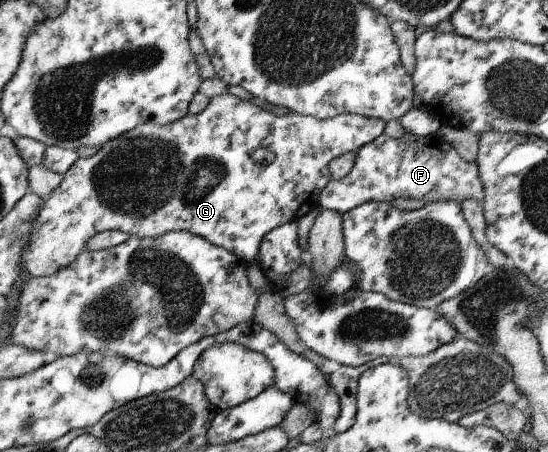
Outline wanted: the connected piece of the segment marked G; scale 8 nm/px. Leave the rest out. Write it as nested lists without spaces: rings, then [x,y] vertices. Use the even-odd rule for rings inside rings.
[[[227,92],[210,98],[210,104],[202,112],[186,114],[180,121],[175,121],[173,124],[161,126],[151,121],[136,126],[135,129],[131,129],[128,133],[123,133],[120,137],[114,138],[105,145],[101,145],[93,156],[78,158],[76,164],[67,173],[63,174],[64,177],[61,184],[45,200],[43,208],[39,212],[39,218],[37,218],[37,222],[33,226],[31,244],[23,252],[23,267],[33,277],[44,277],[60,272],[67,265],[72,265],[72,262],[76,261],[79,254],[87,248],[89,240],[95,237],[97,233],[103,231],[123,231],[130,234],[130,236],[135,235],[140,239],[163,237],[164,234],[171,231],[189,231],[191,234],[201,235],[211,244],[223,247],[239,258],[253,263],[256,260],[259,245],[268,232],[286,222],[298,221],[305,214],[309,214],[311,210],[320,207],[318,202],[321,191],[332,179],[328,164],[338,156],[348,152],[356,153],[362,146],[369,144],[373,139],[384,133],[385,124],[386,122],[379,119],[367,118],[353,113],[343,113],[326,119],[318,119],[291,112],[277,116]]]

